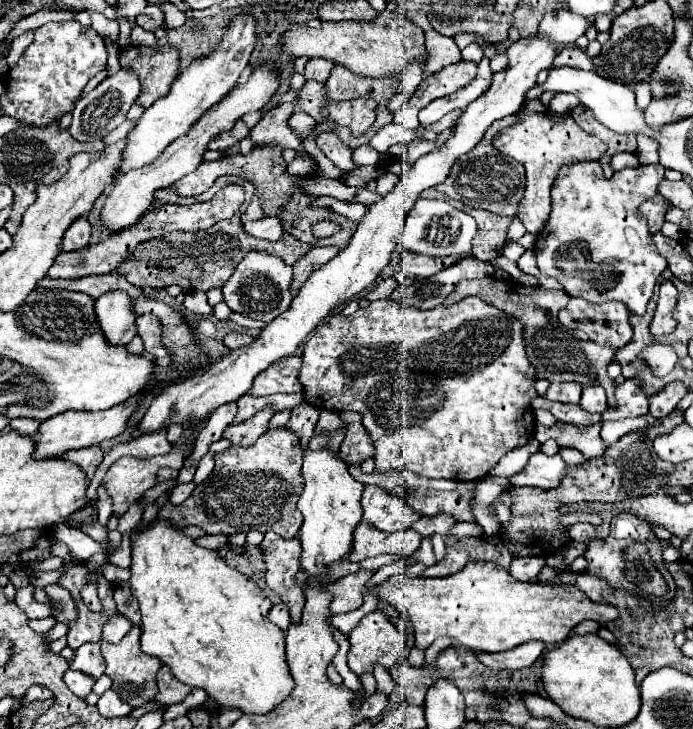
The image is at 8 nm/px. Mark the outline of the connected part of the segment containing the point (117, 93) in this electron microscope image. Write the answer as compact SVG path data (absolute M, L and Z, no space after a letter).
M121 67L115 75L107 77L91 93L87 93L85 97L81 97L75 103L73 123L71 123L71 129L69 129L71 137L75 141L81 141L81 143L87 143L87 141L103 141L115 127L119 127L125 121L127 111L135 103L135 99L137 99L139 93L141 93L139 77L131 69Z

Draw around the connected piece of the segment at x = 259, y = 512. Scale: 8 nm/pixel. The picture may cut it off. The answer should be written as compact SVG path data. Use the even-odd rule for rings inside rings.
M285 427L269 429L259 437L259 441L249 447L231 445L229 449L217 453L211 479L203 485L197 485L185 503L167 503L159 511L157 521L169 521L173 527L177 525L177 529L197 525L209 535L233 535L239 531L275 531L285 539L293 539L297 537L303 521L297 509L297 499L303 489L301 465L303 449L299 439L293 437L293 433ZM213 479L217 487L213 485Z

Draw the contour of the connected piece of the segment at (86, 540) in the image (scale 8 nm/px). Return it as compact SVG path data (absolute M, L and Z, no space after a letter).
M57 523L53 527L53 537L59 539L59 541L63 541L71 549L71 553L77 559L83 559L83 561L89 559L93 553L99 553L99 551L103 553L103 549L101 549L101 545L97 541L93 541L89 535L85 535L79 529L67 527L65 523Z

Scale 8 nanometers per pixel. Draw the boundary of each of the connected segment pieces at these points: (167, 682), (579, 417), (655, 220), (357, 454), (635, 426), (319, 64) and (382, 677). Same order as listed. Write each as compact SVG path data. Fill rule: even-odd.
M163 665L159 669L159 673L157 673L157 687L159 687L159 691L157 691L153 701L159 703L159 705L181 703L189 695L189 691L191 691L189 685L185 685L185 683L175 679L175 675L171 673L171 669L167 665Z
M537 397L533 399L533 409L547 409L553 413L553 417L557 421L563 423L571 423L571 425L595 425L601 421L599 413L585 413L579 405L561 405L561 403L553 403L545 397Z
M659 193L653 197L653 199L649 199L649 201L645 201L639 209L641 209L641 213L647 217L647 221L649 221L649 227L651 227L651 233L656 233L661 230L663 223L665 222L665 213L669 211L669 207L673 207L665 197L661 197Z
M341 411L339 417L347 423L347 433L345 439L341 443L341 457L349 463L349 465L359 465L365 459L375 455L375 447L373 441L369 437L369 433L365 431L363 423L361 423L361 413L353 413L353 411Z
M649 415L645 417L639 417L639 419L621 419L621 421L609 421L609 423L603 423L603 429L601 429L601 437L607 445L613 445L619 437L627 435L627 433L635 433L635 431L643 431L645 425L653 427L657 425L659 419L653 419Z
M311 59L305 67L305 79L315 79L319 83L325 83L329 77L333 63L327 59Z
M377 665L377 669L373 669L373 677L375 677L377 689L379 689L381 693L391 695L391 693L395 691L395 679L393 679L393 675L389 673L389 669Z

